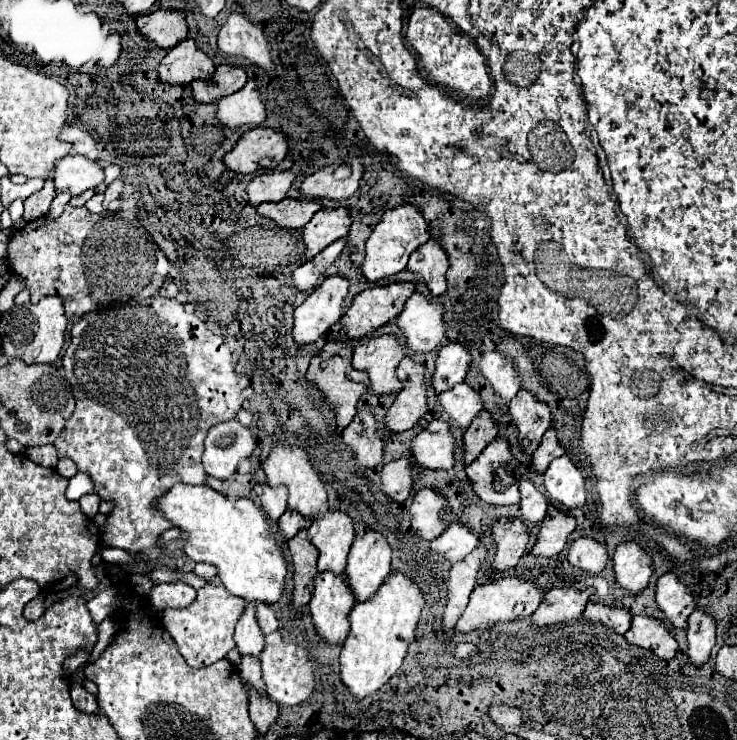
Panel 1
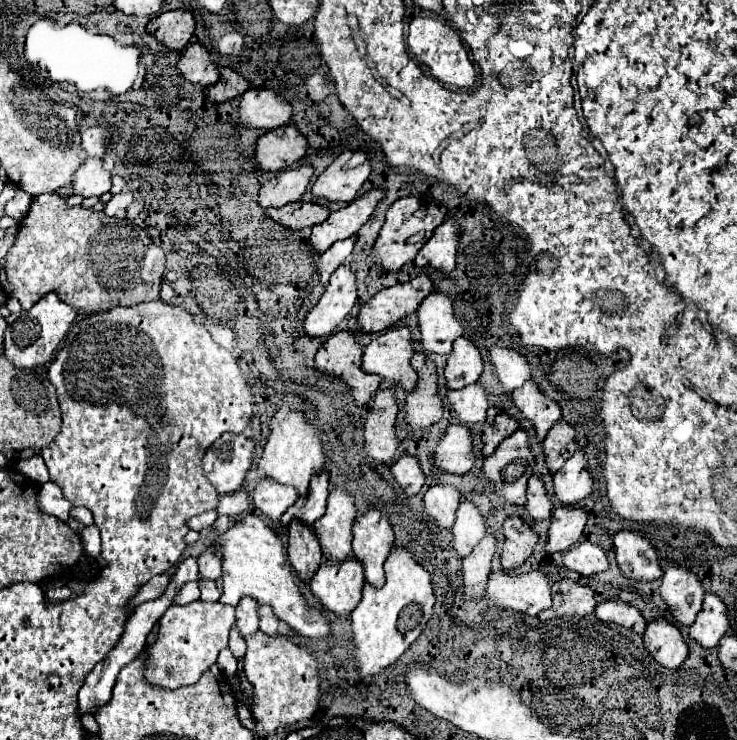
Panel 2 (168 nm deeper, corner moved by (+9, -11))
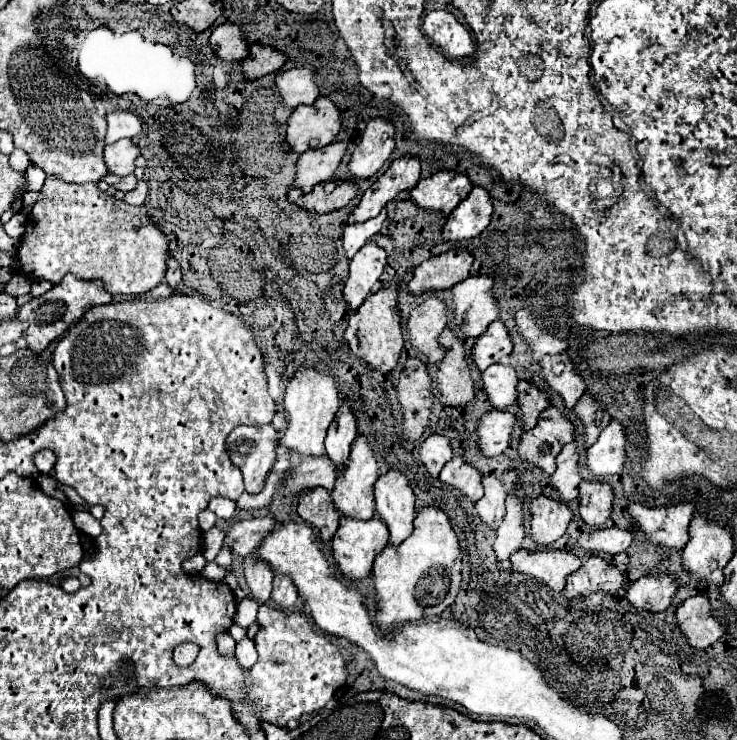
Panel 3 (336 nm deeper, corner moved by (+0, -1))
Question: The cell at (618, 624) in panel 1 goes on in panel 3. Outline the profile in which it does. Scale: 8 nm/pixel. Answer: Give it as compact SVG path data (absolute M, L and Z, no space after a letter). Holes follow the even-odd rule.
M641 577L625 591L625 599L635 607L651 613L665 611L673 601L677 585L671 577Z

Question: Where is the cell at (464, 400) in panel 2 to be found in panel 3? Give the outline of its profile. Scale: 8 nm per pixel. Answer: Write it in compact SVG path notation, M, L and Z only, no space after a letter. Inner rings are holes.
M495 363L481 373L481 381L483 381L483 391L487 393L487 399L493 405L493 409L505 409L515 403L517 399L515 387L519 379L513 367L505 363Z

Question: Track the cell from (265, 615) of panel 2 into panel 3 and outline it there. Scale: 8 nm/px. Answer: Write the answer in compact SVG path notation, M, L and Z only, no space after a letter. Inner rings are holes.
M275 577L273 579L273 603L281 609L293 609L297 605L297 591L293 581L287 577Z

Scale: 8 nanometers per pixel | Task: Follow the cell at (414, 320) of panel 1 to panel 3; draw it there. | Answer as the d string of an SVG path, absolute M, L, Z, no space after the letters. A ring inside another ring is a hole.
M467 277L451 289L453 321L463 337L479 337L491 321L499 317L499 305L491 291L493 279Z

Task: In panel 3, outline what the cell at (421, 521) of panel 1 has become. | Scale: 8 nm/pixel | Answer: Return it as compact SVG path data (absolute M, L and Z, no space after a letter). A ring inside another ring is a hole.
M453 457L441 471L439 481L461 491L469 501L479 501L483 497L483 487L481 487L481 473L467 465L461 457Z

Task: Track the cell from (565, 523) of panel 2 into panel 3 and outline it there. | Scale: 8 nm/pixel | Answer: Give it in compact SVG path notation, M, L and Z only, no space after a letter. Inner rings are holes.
M581 481L577 501L579 501L577 513L579 513L581 521L589 527L599 527L609 519L613 489L607 483Z

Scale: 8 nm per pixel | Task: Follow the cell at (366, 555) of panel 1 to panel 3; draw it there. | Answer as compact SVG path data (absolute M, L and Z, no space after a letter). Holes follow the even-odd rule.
M389 469L375 483L375 513L389 529L389 545L399 545L413 531L415 495L407 477Z

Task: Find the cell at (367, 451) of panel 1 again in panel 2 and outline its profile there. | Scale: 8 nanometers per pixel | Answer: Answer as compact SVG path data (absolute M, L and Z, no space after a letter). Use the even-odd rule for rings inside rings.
M394 389L378 391L364 427L364 439L366 439L364 449L366 455L374 457L380 463L390 463L396 457L398 447L396 415L398 415L398 401Z

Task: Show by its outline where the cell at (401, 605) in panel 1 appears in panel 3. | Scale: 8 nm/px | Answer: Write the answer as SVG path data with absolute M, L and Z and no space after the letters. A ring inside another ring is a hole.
M425 507L417 513L413 521L413 533L397 547L385 547L373 563L373 581L375 581L375 597L377 597L377 615L375 623L381 633L389 633L391 629L399 629L409 621L425 621L431 615L439 615L447 605L455 601L461 583L461 551L457 545L457 535L449 525L449 519L443 511L435 507Z

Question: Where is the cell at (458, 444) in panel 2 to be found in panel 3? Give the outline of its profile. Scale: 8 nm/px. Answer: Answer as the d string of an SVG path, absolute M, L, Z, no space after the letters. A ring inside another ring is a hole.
M489 411L481 415L477 425L477 447L485 457L501 455L507 449L511 439L511 429L515 423L515 415L505 411Z

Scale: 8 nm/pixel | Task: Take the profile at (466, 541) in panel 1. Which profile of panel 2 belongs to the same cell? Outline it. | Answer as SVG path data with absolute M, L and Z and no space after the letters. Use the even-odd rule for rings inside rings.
M462 501L456 511L456 521L452 527L452 547L458 551L460 557L472 553L476 543L486 535L486 523L482 513L472 501Z

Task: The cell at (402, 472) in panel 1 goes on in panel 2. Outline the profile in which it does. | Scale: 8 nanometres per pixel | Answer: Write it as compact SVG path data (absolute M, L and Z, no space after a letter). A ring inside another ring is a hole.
M404 455L400 457L392 467L390 467L392 475L396 477L396 481L406 489L408 495L416 495L422 491L424 483L426 483L426 475L420 469L420 461L414 455Z

